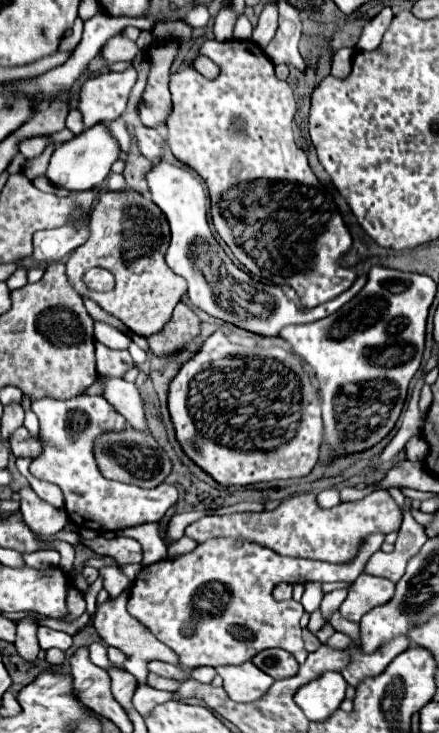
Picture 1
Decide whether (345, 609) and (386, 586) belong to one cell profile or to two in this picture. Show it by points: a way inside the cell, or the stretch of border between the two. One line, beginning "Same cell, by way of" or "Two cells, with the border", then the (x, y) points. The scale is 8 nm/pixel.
Same cell, by way of (366, 592)

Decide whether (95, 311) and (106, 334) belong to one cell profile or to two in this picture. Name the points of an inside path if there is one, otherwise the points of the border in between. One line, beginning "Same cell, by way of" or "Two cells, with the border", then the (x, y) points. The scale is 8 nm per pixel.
Two cells, with the border (94, 322), (103, 322), (106, 324), (111, 324), (113, 327), (116, 327), (118, 330), (121, 330), (123, 333), (129, 334)

